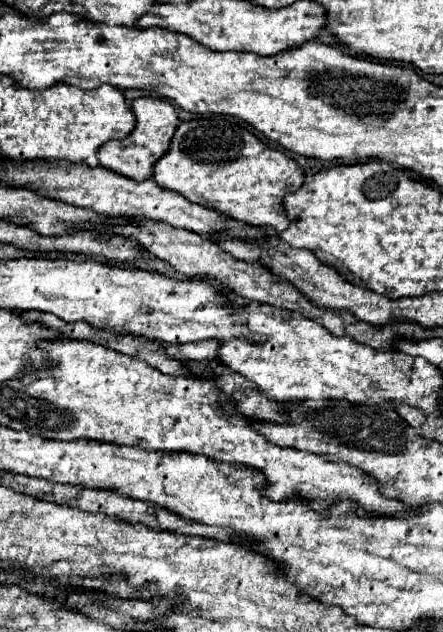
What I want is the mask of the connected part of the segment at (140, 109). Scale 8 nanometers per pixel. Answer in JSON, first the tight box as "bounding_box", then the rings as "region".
{"bounding_box":[97,98,179,182],"region":[[[137,98],[137,100],[133,100],[131,110],[135,114],[133,132],[121,140],[105,142],[97,150],[97,158],[103,168],[113,170],[121,176],[127,176],[131,180],[143,182],[143,180],[151,178],[153,164],[159,160],[159,156],[163,156],[163,152],[167,152],[169,140],[179,124],[179,116],[177,116],[177,110],[167,100],[161,100],[161,98]]]}

